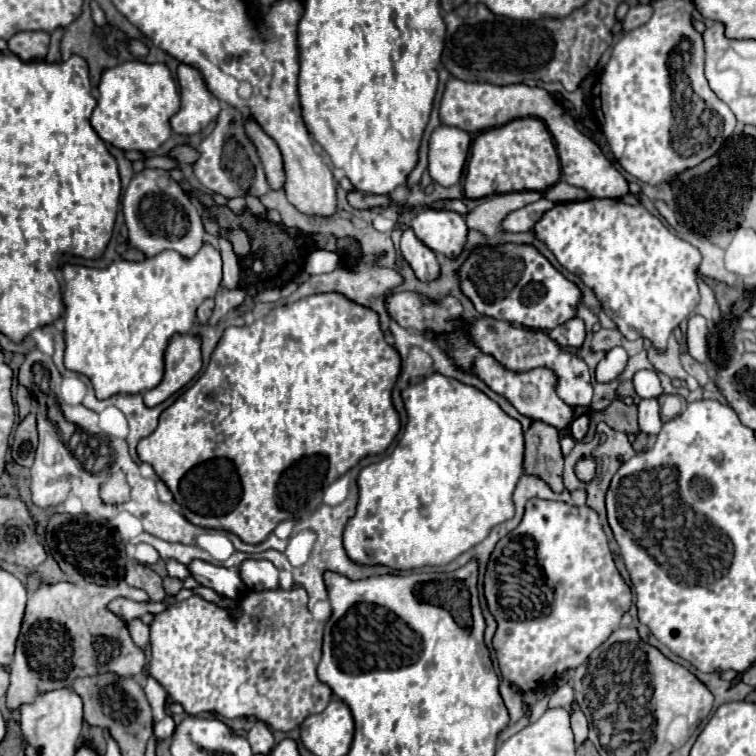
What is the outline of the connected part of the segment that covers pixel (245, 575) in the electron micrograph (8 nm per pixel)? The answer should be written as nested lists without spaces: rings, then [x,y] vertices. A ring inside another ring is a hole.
[[[245,560],[239,572],[249,590],[259,592],[279,588],[279,570],[269,560]]]

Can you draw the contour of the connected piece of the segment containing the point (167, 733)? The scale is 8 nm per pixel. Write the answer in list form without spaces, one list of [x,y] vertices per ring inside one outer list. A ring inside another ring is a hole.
[[[167,714],[161,722],[157,722],[155,724],[155,736],[157,738],[171,738],[173,736],[173,732],[175,732],[175,724],[173,724],[173,718]]]

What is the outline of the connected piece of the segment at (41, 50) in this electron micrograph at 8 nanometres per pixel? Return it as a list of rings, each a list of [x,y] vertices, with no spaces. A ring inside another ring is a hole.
[[[19,32],[9,40],[9,50],[23,62],[43,62],[49,50],[47,32]]]

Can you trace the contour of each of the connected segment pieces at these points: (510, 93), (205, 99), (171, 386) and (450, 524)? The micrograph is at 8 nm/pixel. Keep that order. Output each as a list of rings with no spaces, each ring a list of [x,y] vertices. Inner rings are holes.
[[[451,78],[445,86],[439,114],[441,114],[443,124],[457,126],[471,134],[507,124],[509,120],[515,120],[515,118],[525,118],[525,116],[539,118],[547,124],[551,136],[555,138],[563,178],[567,180],[567,184],[583,188],[593,198],[623,198],[629,193],[625,178],[613,168],[613,164],[605,158],[601,148],[593,140],[589,140],[575,126],[575,120],[567,114],[567,110],[547,90],[539,86],[535,88],[525,86],[525,84],[497,86],[491,82],[463,82],[463,80]]]
[[[179,64],[177,78],[181,86],[181,110],[171,120],[173,132],[197,134],[217,118],[221,102],[209,92],[203,74],[191,64]]]
[[[175,334],[165,350],[165,374],[159,386],[145,392],[143,400],[157,406],[177,390],[181,390],[201,370],[201,338],[195,334]]]
[[[431,374],[431,376],[423,378],[421,382],[407,386],[401,392],[401,396],[403,396],[405,410],[407,410],[407,426],[405,426],[403,438],[399,440],[397,448],[389,456],[385,456],[381,462],[371,464],[371,466],[361,470],[361,474],[357,478],[357,488],[359,488],[361,500],[357,504],[355,516],[349,518],[349,522],[343,530],[343,546],[345,546],[349,560],[355,564],[361,564],[361,566],[387,566],[391,570],[415,570],[415,568],[423,568],[423,566],[447,566],[459,554],[467,552],[469,548],[473,548],[475,544],[485,540],[487,534],[491,532],[491,528],[513,518],[515,508],[513,508],[511,496],[513,496],[513,490],[515,490],[519,476],[523,474],[523,430],[521,430],[521,424],[517,420],[509,418],[499,408],[499,404],[493,402],[487,394],[483,394],[481,390],[467,386],[459,380],[441,376],[441,374]]]

